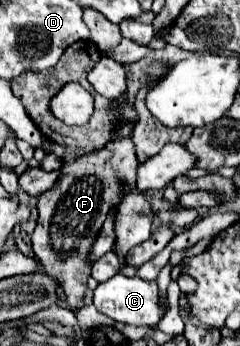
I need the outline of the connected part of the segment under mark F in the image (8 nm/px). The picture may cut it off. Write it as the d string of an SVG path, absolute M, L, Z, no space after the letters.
M131 137L111 141L105 149L63 165L61 181L49 189L49 193L39 195L39 221L31 235L31 247L35 257L43 263L45 273L63 287L65 301L71 309L83 307L87 279L91 275L89 255L93 241L97 239L109 209L121 203L127 189L135 187L137 165Z

